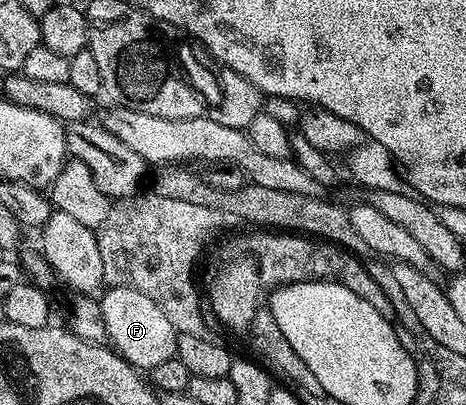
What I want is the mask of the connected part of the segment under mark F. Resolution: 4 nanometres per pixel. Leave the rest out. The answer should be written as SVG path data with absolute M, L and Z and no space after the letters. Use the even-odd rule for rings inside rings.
M116 285L108 288L98 298L98 302L101 315L105 319L105 331L110 348L125 358L133 368L150 371L153 367L165 363L165 359L175 356L177 334L173 323L165 319L165 311L161 311L161 307L157 307L157 303L149 299L149 295L141 295L141 291Z

